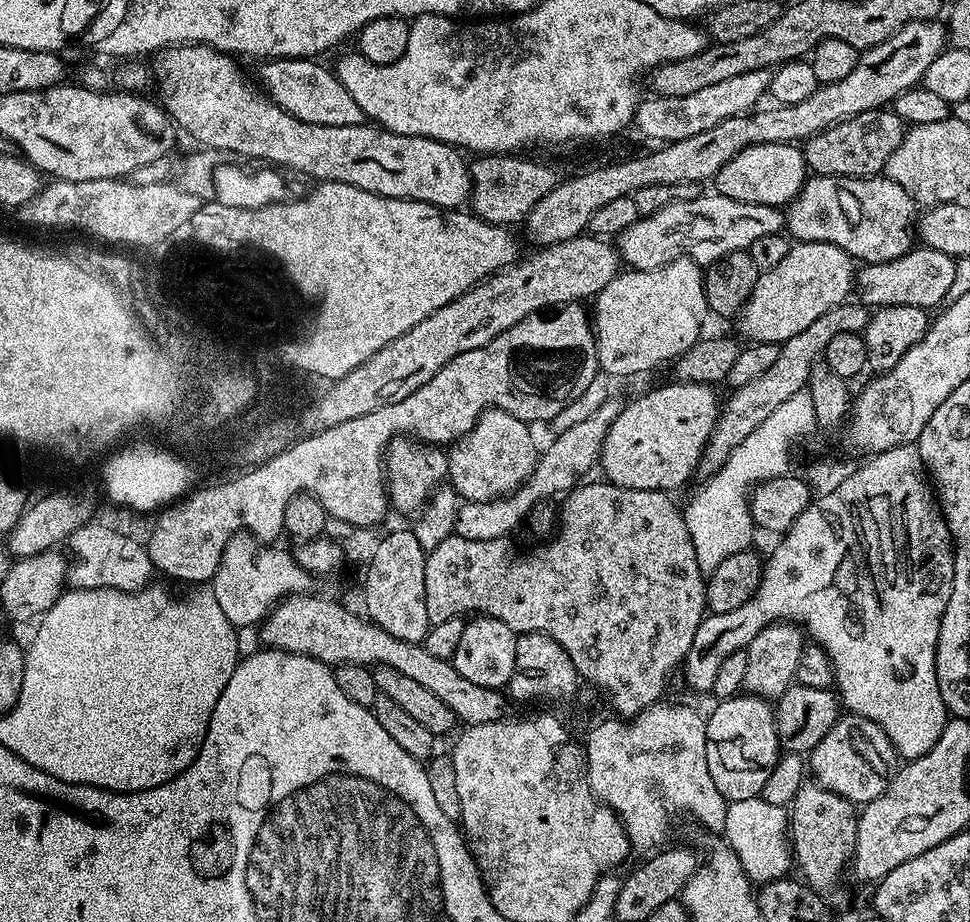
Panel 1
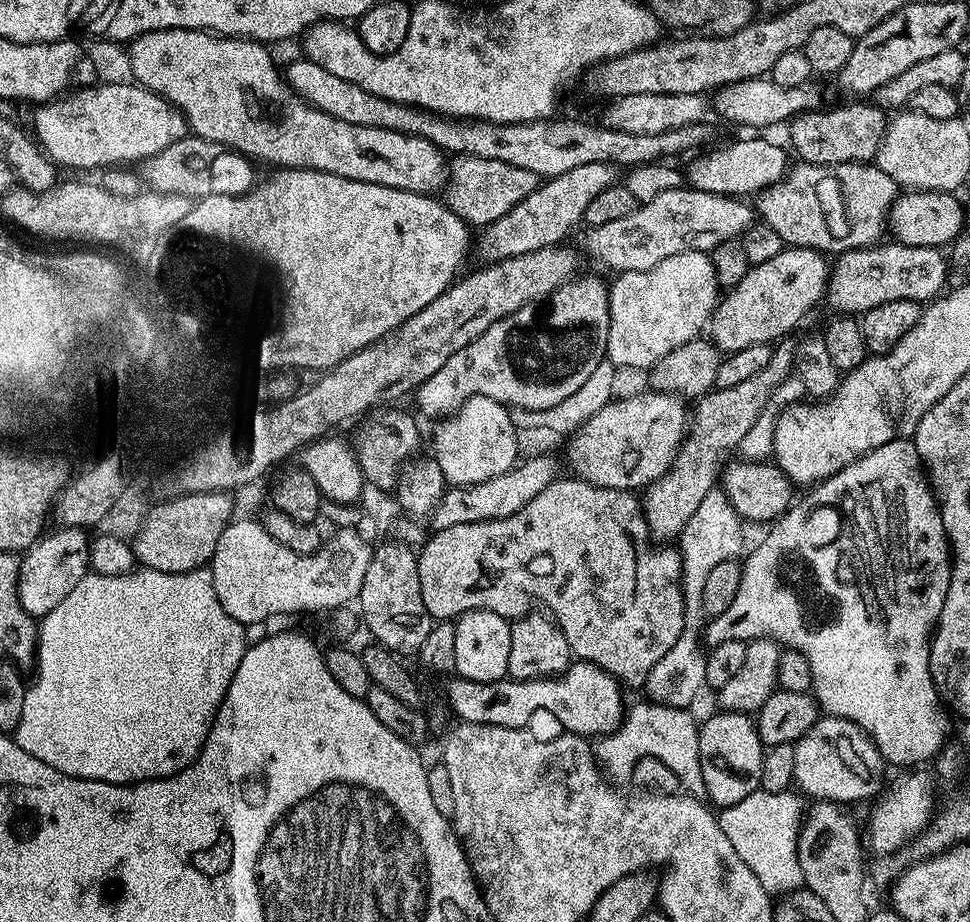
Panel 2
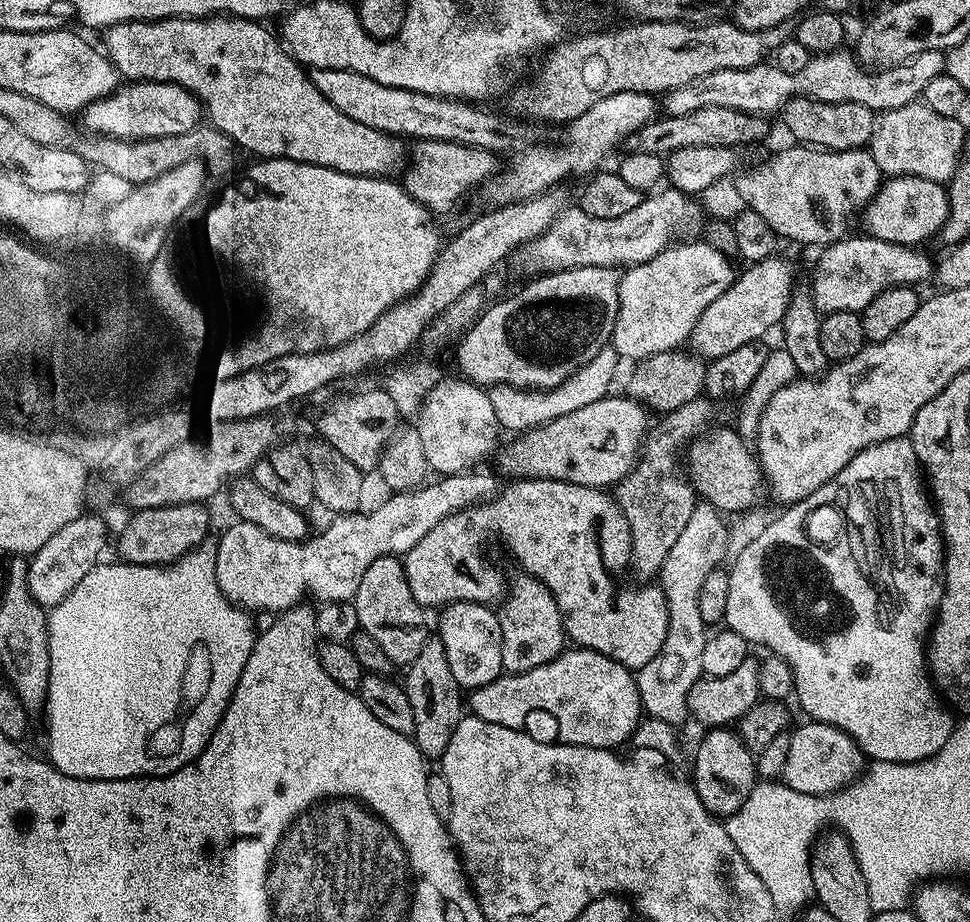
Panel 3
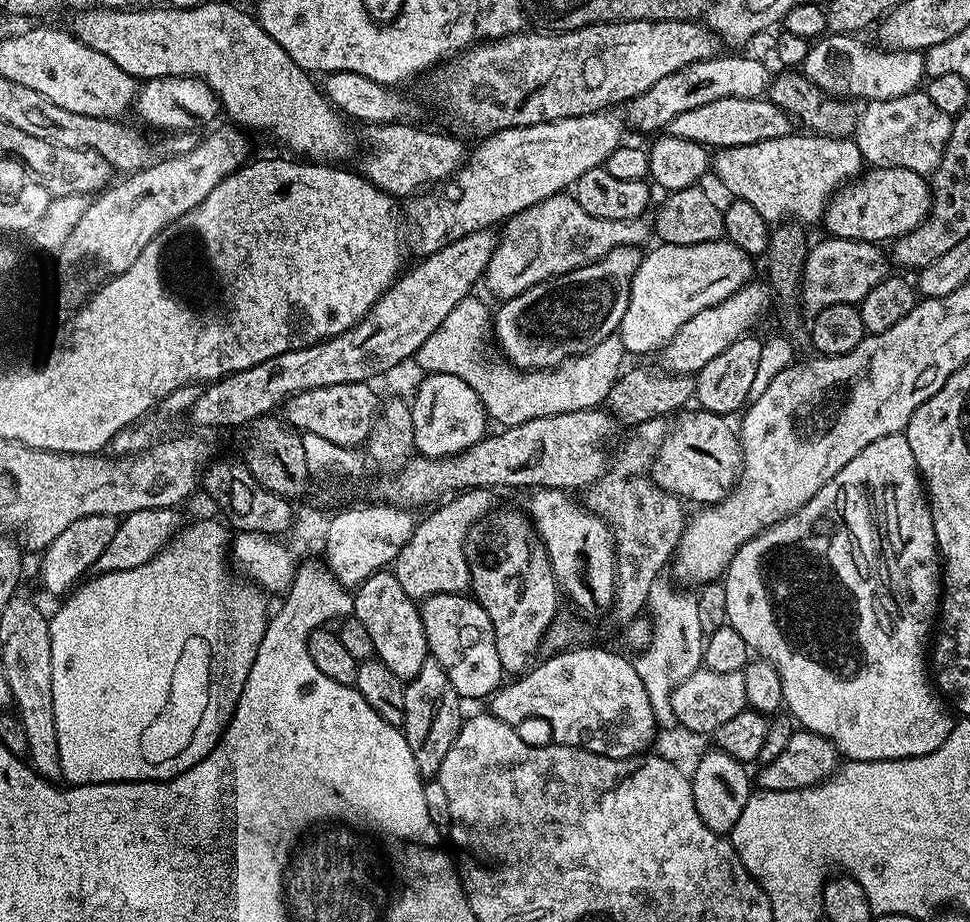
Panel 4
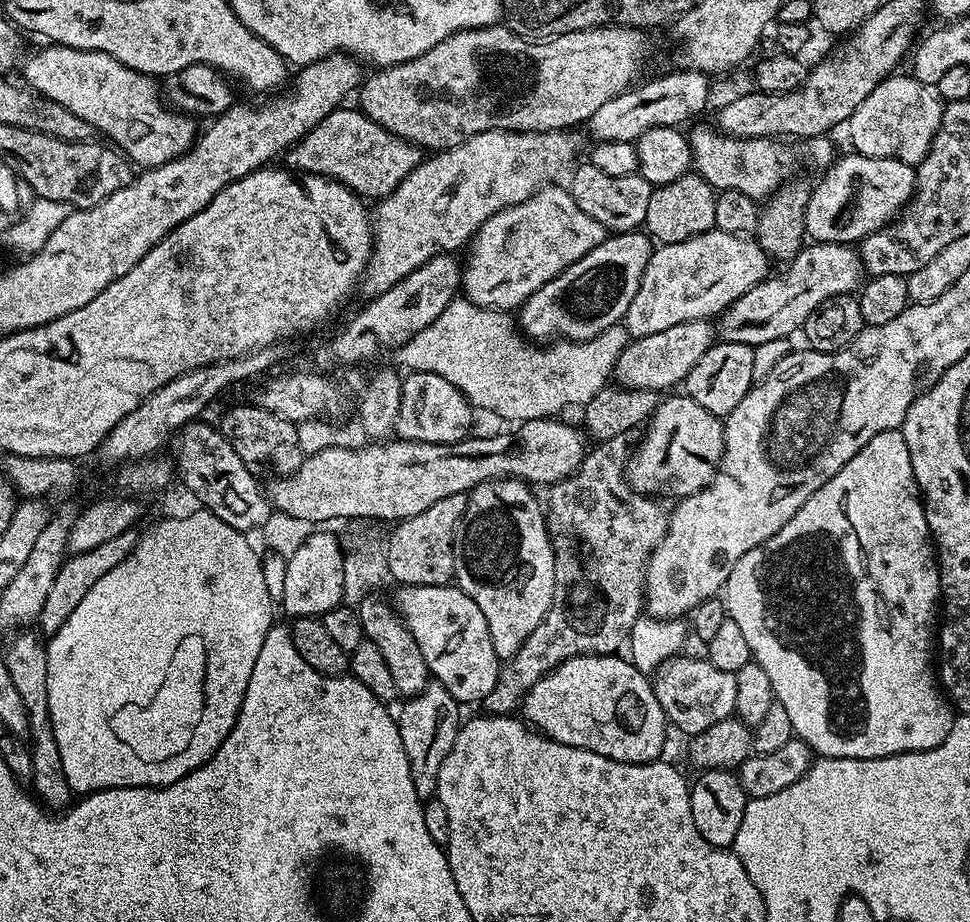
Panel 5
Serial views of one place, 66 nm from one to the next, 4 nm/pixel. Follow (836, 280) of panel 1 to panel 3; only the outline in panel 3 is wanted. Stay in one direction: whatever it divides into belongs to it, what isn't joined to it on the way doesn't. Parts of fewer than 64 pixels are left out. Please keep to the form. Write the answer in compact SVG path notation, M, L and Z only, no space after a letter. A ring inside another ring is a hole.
M777 254L757 264L748 264L745 272L741 271L732 285L702 310L702 318L698 318L690 337L690 348L695 355L708 362L717 360L730 354L730 350L738 350L738 346L763 341L764 335L783 321L796 272L782 256Z

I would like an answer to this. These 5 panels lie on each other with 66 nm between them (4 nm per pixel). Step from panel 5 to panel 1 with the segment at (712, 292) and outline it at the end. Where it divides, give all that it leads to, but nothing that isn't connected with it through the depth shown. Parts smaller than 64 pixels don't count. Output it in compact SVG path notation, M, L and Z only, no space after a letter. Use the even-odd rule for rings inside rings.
M687 258L675 260L661 268L637 272L624 270L594 298L596 312L591 313L592 327L596 333L596 353L600 363L600 372L609 378L615 376L636 376L639 372L652 372L659 364L675 361L690 346L701 339L700 327L704 324L704 315L710 309L704 293L704 273L701 265Z

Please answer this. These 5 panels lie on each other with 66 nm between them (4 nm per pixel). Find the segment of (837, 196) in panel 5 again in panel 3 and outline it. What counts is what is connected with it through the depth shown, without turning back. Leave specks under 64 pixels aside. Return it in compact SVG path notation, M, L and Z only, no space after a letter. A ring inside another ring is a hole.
M889 176L872 201L864 207L863 231L891 244L920 246L923 240L939 237L948 217L948 189L941 181L917 176Z

